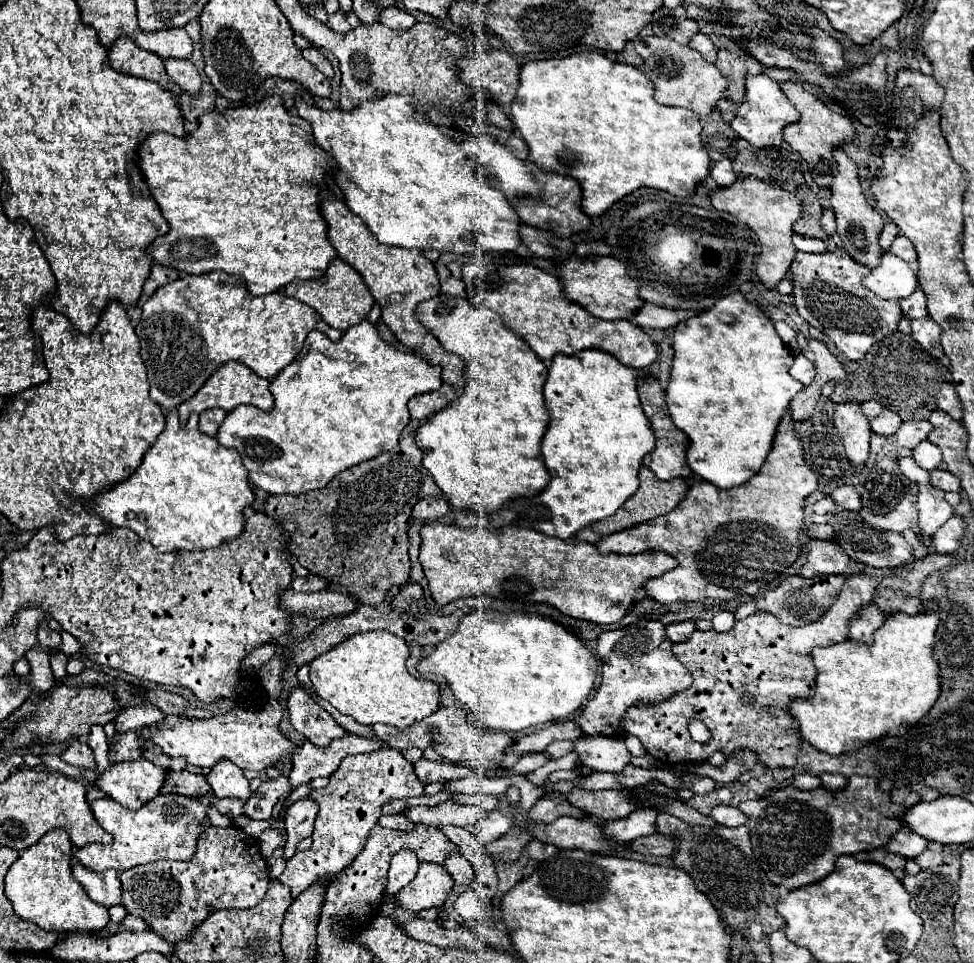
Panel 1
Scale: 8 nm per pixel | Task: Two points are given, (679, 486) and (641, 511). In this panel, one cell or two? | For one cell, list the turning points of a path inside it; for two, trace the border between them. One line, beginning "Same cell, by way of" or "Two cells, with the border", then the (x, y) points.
Same cell, by way of (638, 504)

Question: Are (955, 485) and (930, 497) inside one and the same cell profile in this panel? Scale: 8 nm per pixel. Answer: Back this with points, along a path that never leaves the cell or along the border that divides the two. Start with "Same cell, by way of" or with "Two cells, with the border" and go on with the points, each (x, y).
Two cells, with the border (929, 471), (931, 482), (934, 483), (935, 486), (938, 486), (941, 490), (944, 490), (946, 493)

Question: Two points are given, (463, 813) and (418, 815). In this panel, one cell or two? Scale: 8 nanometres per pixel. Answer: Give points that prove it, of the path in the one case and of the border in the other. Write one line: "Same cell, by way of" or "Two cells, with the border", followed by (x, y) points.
Same cell, by way of (440, 815)

